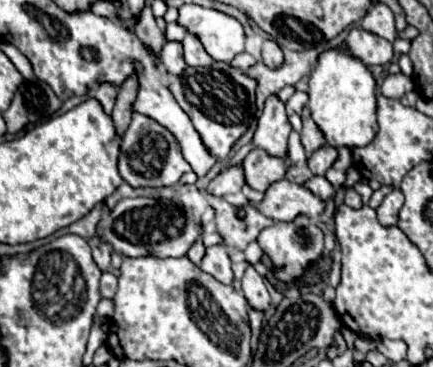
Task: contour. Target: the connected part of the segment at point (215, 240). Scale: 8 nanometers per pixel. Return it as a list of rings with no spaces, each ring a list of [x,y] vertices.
[[[205,227],[205,231],[203,231],[203,237],[201,237],[201,241],[207,245],[207,247],[211,247],[211,245],[221,245],[221,243],[225,243],[223,241],[223,237],[217,233],[217,229],[215,227]]]

